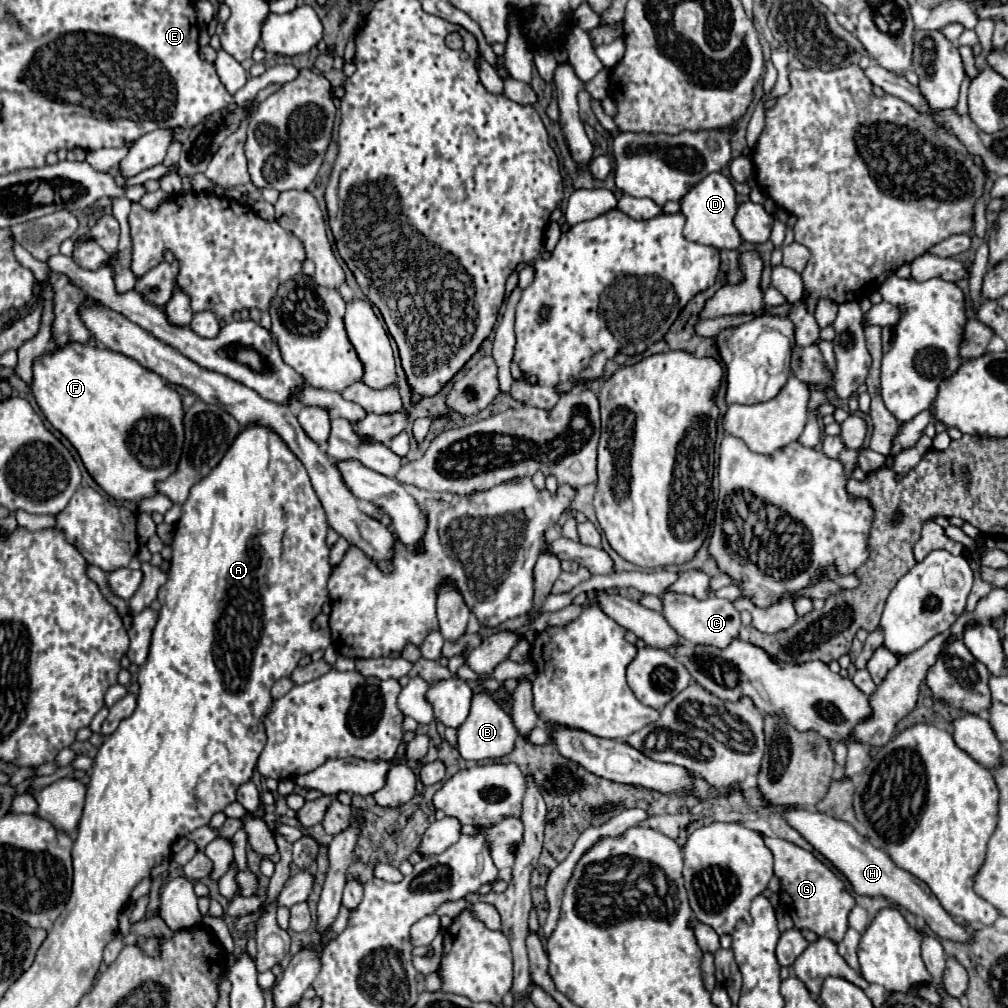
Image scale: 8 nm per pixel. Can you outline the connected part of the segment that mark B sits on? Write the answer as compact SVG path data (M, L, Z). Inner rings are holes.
M486 692L474 694L472 698L472 712L468 720L458 728L458 752L466 760L486 760L486 758L502 758L514 750L518 732L512 724L510 714L492 700Z

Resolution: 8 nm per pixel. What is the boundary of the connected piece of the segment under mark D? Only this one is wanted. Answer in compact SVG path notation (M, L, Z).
M714 172L712 176L706 176L696 188L692 188L684 200L680 202L682 214L686 216L686 228L684 236L688 240L694 240L698 244L714 246L718 250L738 250L742 244L742 238L734 226L734 216L738 210L736 192L730 180L722 172Z

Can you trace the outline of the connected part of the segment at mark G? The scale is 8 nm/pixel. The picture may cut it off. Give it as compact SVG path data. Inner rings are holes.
M764 836L764 842L772 850L774 874L782 884L780 898L792 910L790 918L794 920L794 928L812 930L818 936L838 944L844 938L844 932L848 930L848 914L856 904L854 896L846 892L844 882L812 852L802 850L800 846L780 840L776 836Z

